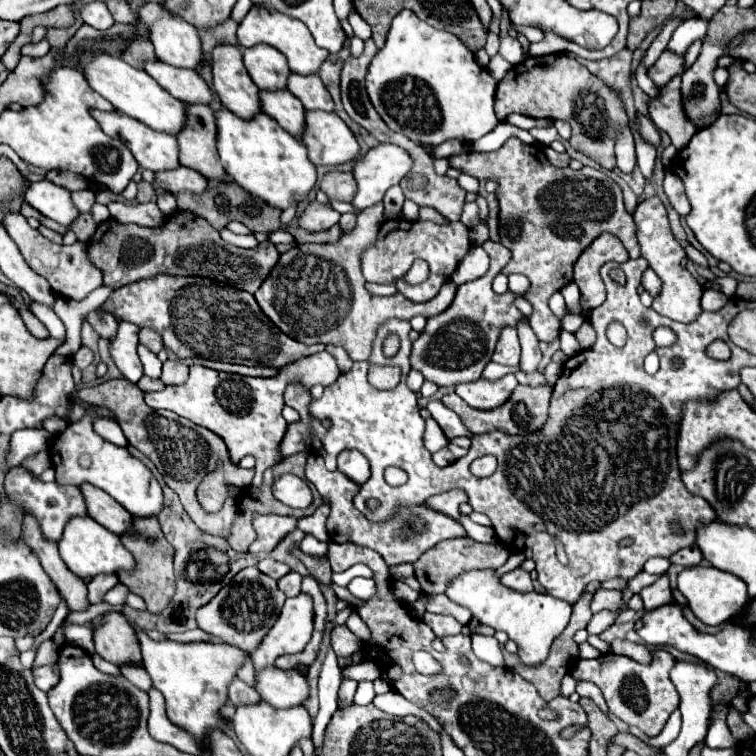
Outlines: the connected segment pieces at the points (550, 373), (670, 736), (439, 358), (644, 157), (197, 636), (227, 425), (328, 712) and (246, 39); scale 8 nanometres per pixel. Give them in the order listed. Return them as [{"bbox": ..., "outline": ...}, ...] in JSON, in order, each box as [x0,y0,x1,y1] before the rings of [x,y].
[{"bbox":[442,362,562,436],"outline":[[[550,362],[544,370],[544,376],[548,378],[548,384],[546,386],[540,386],[540,388],[530,388],[530,386],[518,386],[510,400],[502,406],[502,408],[496,408],[496,410],[476,410],[476,408],[470,408],[456,392],[450,392],[442,398],[442,402],[452,408],[458,416],[462,416],[462,422],[474,432],[474,434],[484,434],[484,432],[492,432],[492,430],[500,430],[500,432],[508,432],[512,436],[518,436],[518,434],[530,434],[530,432],[538,432],[542,428],[542,424],[546,424],[548,420],[548,406],[550,406],[550,396],[552,396],[552,384],[556,382],[556,378],[560,376],[562,372],[562,366],[556,364],[556,362]]]},{"bbox":[630,710,680,746],"outline":[[[678,710],[672,712],[672,716],[668,718],[668,722],[666,722],[662,734],[656,736],[656,738],[650,738],[650,736],[642,734],[638,728],[630,728],[630,732],[632,732],[634,736],[638,736],[640,740],[644,740],[646,744],[652,744],[652,746],[666,746],[666,744],[670,744],[670,742],[678,736],[678,732],[680,732],[680,712],[678,712]]]},{"bbox":[410,240,528,386],"outline":[[[486,240],[482,248],[492,258],[488,272],[474,282],[462,284],[450,308],[446,308],[446,312],[434,318],[428,318],[424,332],[412,344],[412,356],[410,356],[412,368],[422,372],[426,380],[438,386],[456,386],[462,382],[478,380],[484,366],[490,362],[490,356],[498,340],[498,332],[504,326],[516,328],[518,320],[522,318],[528,322],[528,316],[524,316],[514,304],[514,300],[524,294],[514,294],[510,290],[504,294],[496,294],[492,290],[494,276],[500,274],[504,264],[510,262],[510,250],[504,248],[500,242],[492,242],[492,240]]]},{"bbox":[634,130,656,178],"outline":[[[638,130],[634,132],[634,138],[636,138],[636,156],[638,156],[638,166],[644,174],[644,178],[652,178],[654,174],[654,164],[656,164],[656,150],[646,146],[644,140],[640,138]]]},{"bbox":[168,628,216,642],"outline":[[[198,628],[190,630],[190,632],[184,632],[184,634],[170,634],[168,638],[174,640],[174,642],[216,642],[214,638],[210,638],[208,634],[204,634]]]},{"bbox":[144,350,340,488],"outline":[[[326,350],[286,364],[272,378],[238,376],[238,374],[210,370],[204,366],[190,366],[190,378],[186,380],[186,384],[166,386],[162,392],[148,392],[144,400],[154,410],[160,410],[160,408],[172,410],[178,416],[184,416],[194,424],[206,426],[208,430],[222,436],[230,450],[232,462],[238,462],[242,456],[248,456],[248,454],[254,456],[256,476],[254,476],[252,488],[260,488],[264,480],[262,474],[264,470],[274,466],[274,452],[278,450],[284,438],[284,430],[288,426],[282,416],[286,388],[292,382],[298,382],[306,390],[310,390],[316,384],[328,386],[338,378],[338,374],[340,374],[340,368]]]},{"bbox":[312,648,342,750],"outline":[[[330,648],[324,664],[322,664],[322,672],[320,672],[320,680],[318,680],[318,692],[320,692],[320,712],[316,716],[314,722],[314,734],[312,734],[312,742],[316,746],[316,750],[322,748],[324,744],[324,732],[326,726],[332,718],[332,714],[336,712],[338,704],[336,704],[336,694],[342,682],[342,668],[338,666],[338,658],[334,654],[334,650]]]},{"bbox":[236,6,328,76],"outline":[[[252,6],[252,10],[240,22],[236,36],[238,36],[240,46],[244,46],[244,48],[252,48],[256,44],[274,46],[276,50],[280,50],[286,56],[288,66],[290,66],[292,72],[306,74],[306,76],[316,74],[318,68],[328,58],[328,52],[314,44],[314,38],[310,36],[310,30],[302,22],[298,22],[298,20],[286,16],[286,14],[280,14],[274,8],[270,8],[270,6]]]}]

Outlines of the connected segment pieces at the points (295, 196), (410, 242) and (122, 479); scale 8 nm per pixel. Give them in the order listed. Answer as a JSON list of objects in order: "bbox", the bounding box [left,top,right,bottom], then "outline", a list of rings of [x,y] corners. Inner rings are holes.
[{"bbox":[216,108,318,210],"outline":[[[222,108],[216,112],[216,120],[220,160],[236,184],[278,210],[286,210],[292,204],[306,200],[306,196],[316,186],[318,176],[316,166],[310,164],[310,158],[306,156],[306,146],[298,138],[290,136],[284,128],[278,126],[276,120],[264,112],[244,122],[230,110]]]},{"bbox":[362,218,472,302],"outline":[[[400,218],[386,220],[380,226],[380,234],[378,234],[376,244],[362,254],[364,278],[368,282],[394,284],[398,288],[398,292],[402,292],[412,302],[428,302],[430,298],[434,298],[438,294],[438,288],[446,280],[450,280],[458,262],[472,248],[468,234],[470,234],[470,228],[464,226],[460,220],[450,222],[446,226],[440,226],[434,222],[424,222],[424,220],[416,220],[416,222],[408,222],[408,220],[400,220]],[[416,258],[422,258],[430,264],[430,278],[420,286],[410,286],[402,280],[402,276],[406,274],[406,270],[410,270],[410,266]]]},{"bbox":[50,416,162,516],"outline":[[[84,416],[80,422],[70,424],[54,438],[50,446],[50,458],[54,462],[58,484],[82,486],[88,482],[108,492],[132,516],[156,516],[158,512],[162,512],[162,488],[154,474],[138,458],[134,458],[128,448],[116,446],[100,438],[92,430],[90,416]]]}]

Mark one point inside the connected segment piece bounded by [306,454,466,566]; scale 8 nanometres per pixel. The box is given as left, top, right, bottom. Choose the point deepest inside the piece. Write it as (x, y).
(412, 531)

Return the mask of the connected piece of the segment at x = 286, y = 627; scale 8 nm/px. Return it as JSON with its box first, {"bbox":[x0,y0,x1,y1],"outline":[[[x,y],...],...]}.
{"bbox":[252,592,314,672],"outline":[[[300,592],[294,598],[284,602],[284,608],[262,640],[262,644],[252,652],[254,670],[260,672],[262,668],[274,666],[274,660],[280,654],[294,654],[302,652],[308,644],[314,630],[314,606],[310,594]]]}

